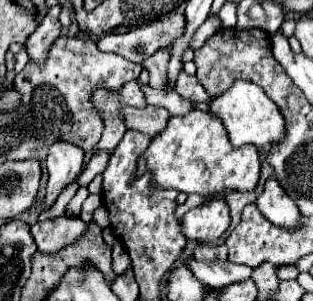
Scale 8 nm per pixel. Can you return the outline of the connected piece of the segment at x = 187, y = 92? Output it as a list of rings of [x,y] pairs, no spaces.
[[[181,72],[177,78],[177,94],[181,98],[193,100],[193,102],[211,102],[211,96],[205,92],[205,88],[197,80],[197,76],[189,76],[185,72]]]

